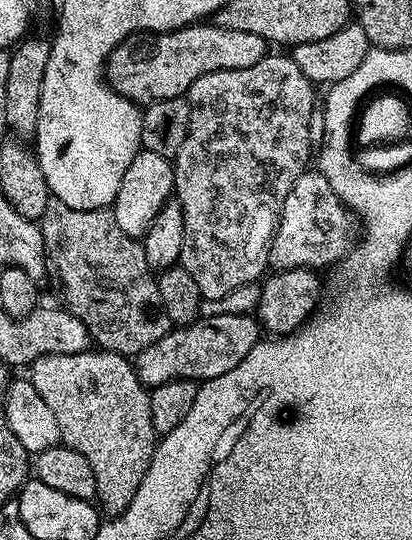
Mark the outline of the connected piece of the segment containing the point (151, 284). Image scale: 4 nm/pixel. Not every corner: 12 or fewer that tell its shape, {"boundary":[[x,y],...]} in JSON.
{"boundary":[[52,196],[40,225],[65,309],[136,356],[172,329],[113,209]]}

